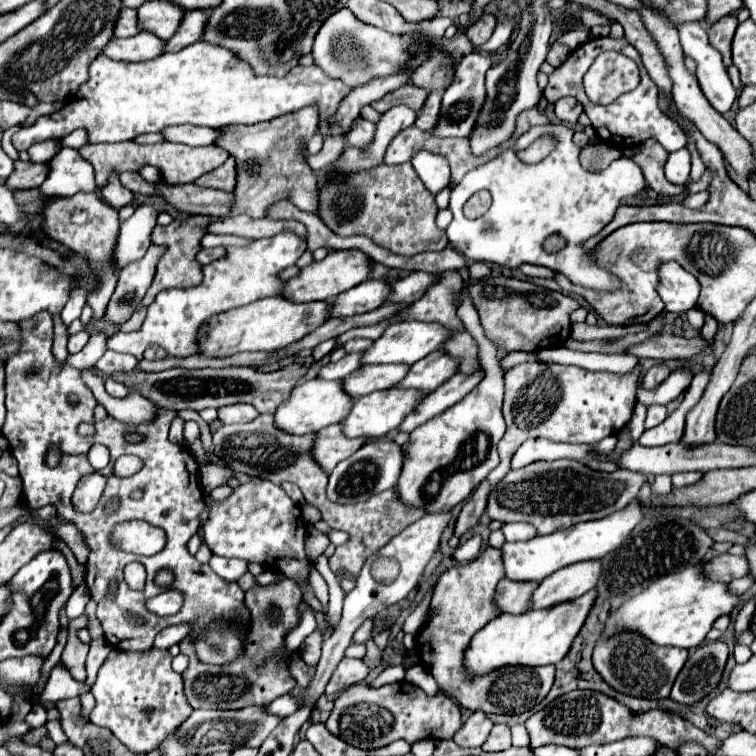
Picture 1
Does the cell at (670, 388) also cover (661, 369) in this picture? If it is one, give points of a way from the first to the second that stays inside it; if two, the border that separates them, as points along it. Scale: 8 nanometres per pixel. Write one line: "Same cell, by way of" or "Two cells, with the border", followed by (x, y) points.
Two cells, with the border (641, 383), (647, 389), (652, 389), (654, 388), (654, 386), (660, 385), (671, 374), (672, 371)

